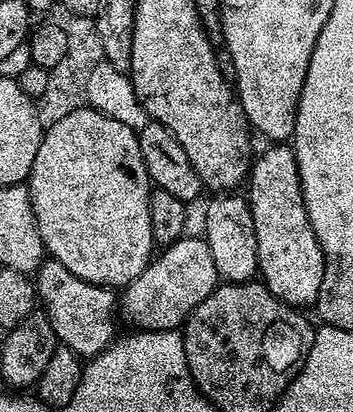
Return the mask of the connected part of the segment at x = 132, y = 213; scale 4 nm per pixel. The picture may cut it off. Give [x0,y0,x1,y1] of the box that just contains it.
[27,105,154,289]

